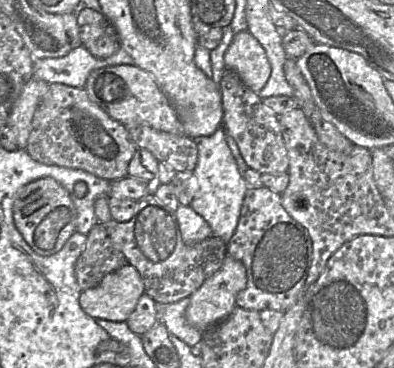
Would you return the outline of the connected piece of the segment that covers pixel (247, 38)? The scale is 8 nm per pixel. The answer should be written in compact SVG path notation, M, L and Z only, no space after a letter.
M248 30L233 36L224 54L224 62L225 67L236 72L256 94L263 89L271 73L265 50Z

